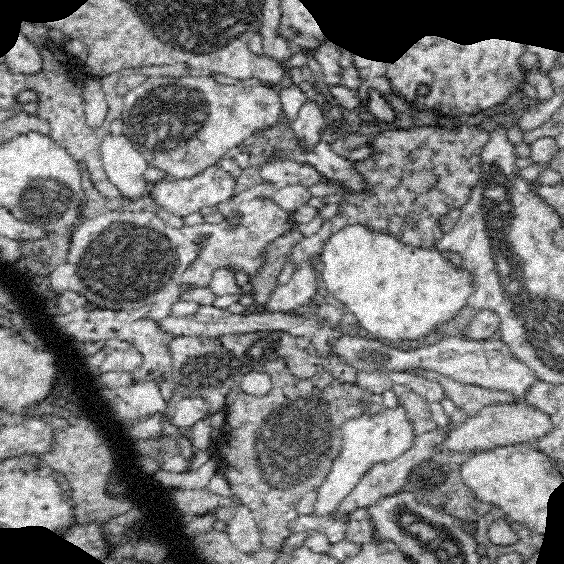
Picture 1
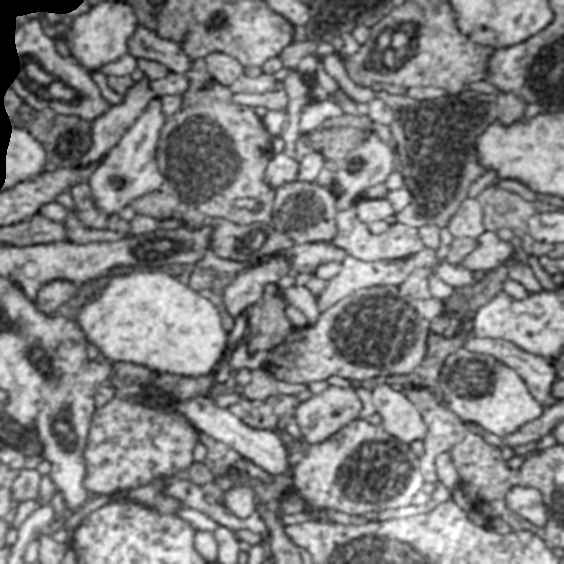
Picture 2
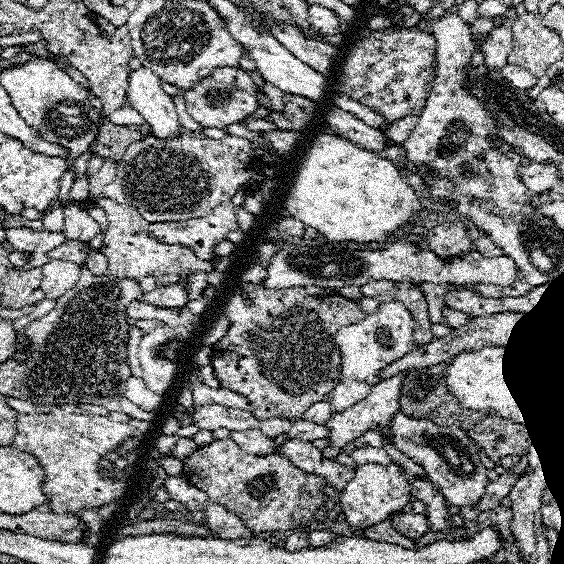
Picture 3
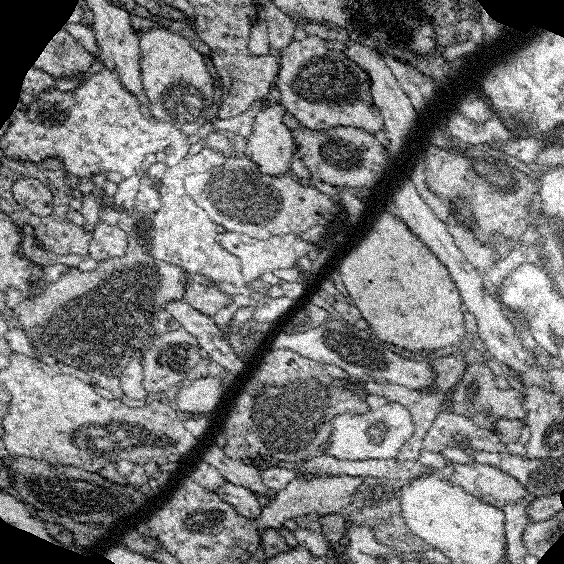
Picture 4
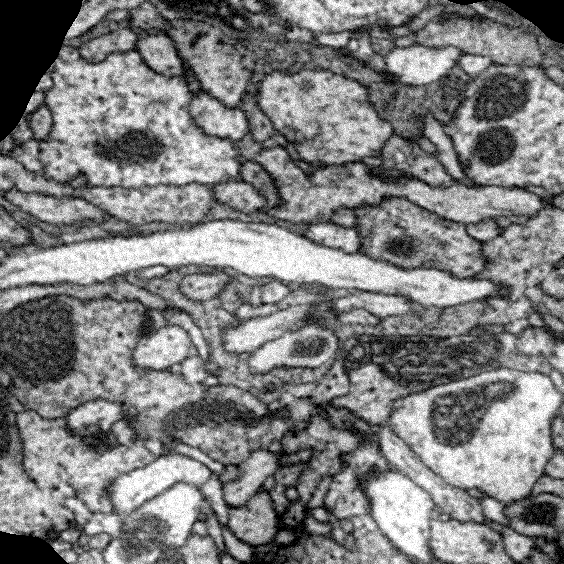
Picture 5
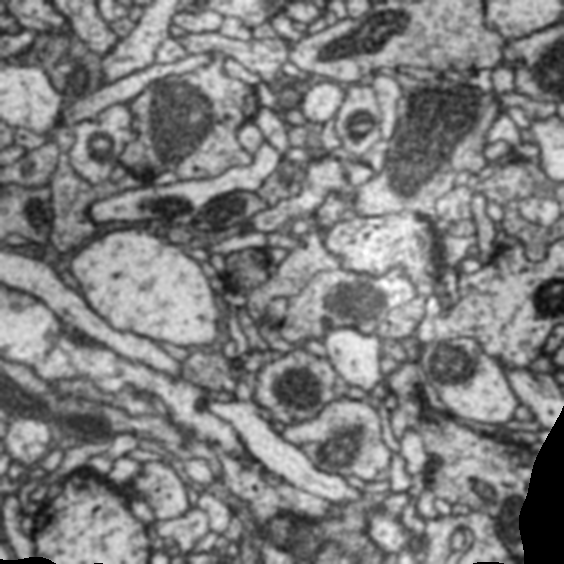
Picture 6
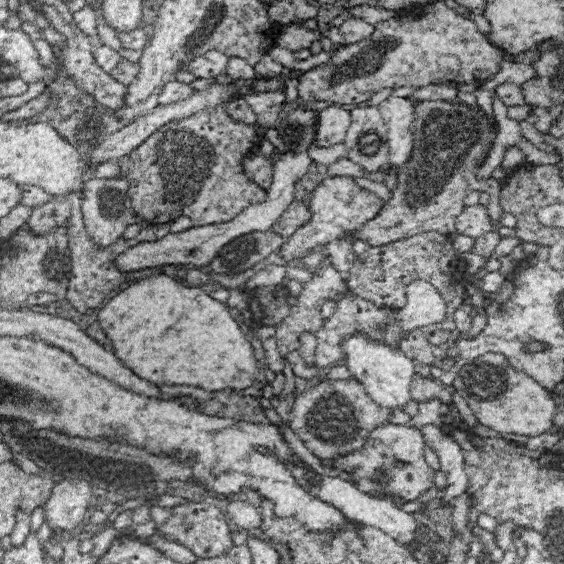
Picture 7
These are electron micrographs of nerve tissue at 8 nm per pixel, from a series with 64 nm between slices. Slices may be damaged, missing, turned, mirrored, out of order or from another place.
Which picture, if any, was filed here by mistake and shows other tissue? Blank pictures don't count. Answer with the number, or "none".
5

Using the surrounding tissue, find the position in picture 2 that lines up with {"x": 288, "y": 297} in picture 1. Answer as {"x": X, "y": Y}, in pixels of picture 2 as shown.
{"x": 243, "y": 291}

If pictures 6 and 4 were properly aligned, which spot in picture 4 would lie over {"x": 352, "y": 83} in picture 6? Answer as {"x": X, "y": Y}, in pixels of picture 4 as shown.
{"x": 157, "y": 403}

